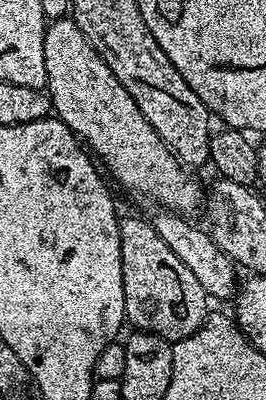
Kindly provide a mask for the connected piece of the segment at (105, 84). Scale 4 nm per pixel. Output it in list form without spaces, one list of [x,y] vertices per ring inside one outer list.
[[[63,18],[47,23],[44,34],[44,70],[46,71],[45,91],[50,94],[53,115],[63,120],[74,131],[74,135],[101,161],[104,168],[106,163],[105,171],[107,173],[110,171],[114,175],[115,185],[118,183],[120,187],[127,188],[128,191],[135,192],[146,200],[151,200],[152,203],[158,204],[154,206],[168,212],[194,214],[190,212],[196,211],[201,204],[203,207],[204,188],[202,192],[201,182],[194,177],[197,175],[186,168],[171,152],[169,146],[162,141],[160,134],[152,130],[148,118],[140,114],[140,106],[136,106],[132,94],[128,94],[128,90],[120,86],[120,78],[116,78],[116,74],[108,70],[108,62],[104,62],[104,58],[100,58],[92,42],[84,38],[74,19]]]

